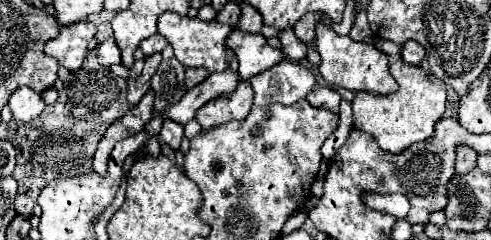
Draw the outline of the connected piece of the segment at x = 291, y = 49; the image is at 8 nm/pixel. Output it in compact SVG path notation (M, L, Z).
M285 28L283 32L279 32L279 40L281 40L281 50L289 60L293 60L293 62L305 60L307 46L295 36L293 28Z

